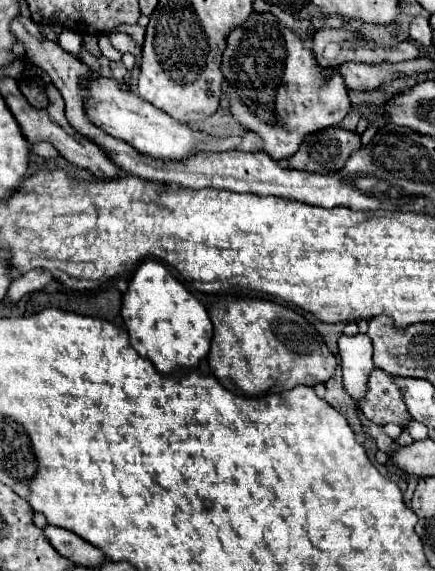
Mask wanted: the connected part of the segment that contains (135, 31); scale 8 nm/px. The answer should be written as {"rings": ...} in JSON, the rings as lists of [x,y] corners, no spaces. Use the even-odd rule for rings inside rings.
{"rings":[[[133,24],[133,26],[117,26],[117,28],[113,28],[115,32],[125,32],[125,34],[129,34],[133,40],[135,40],[135,44],[137,46],[143,46],[143,38],[145,38],[145,28],[143,26],[139,26],[139,24]]]}

